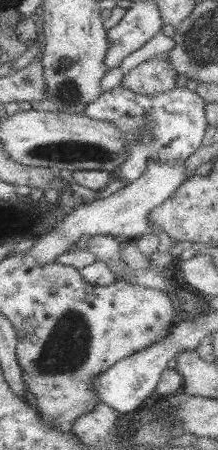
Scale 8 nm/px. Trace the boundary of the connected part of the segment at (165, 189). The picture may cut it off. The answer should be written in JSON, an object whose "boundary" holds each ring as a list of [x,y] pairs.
{"boundary":[[[148,162],[144,172],[132,183],[124,184],[118,191],[110,194],[108,197],[84,203],[74,208],[72,213],[65,215],[58,223],[56,229],[52,229],[25,250],[26,257],[24,262],[33,264],[52,263],[54,256],[66,252],[70,244],[76,243],[77,239],[84,234],[88,236],[108,235],[110,237],[118,236],[123,240],[137,239],[144,233],[152,232],[146,222],[148,210],[154,206],[162,204],[166,197],[175,192],[180,183],[190,176],[186,172],[186,162]]]}

